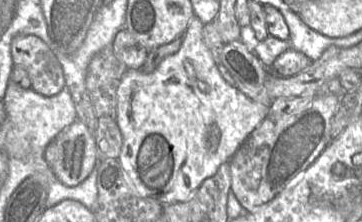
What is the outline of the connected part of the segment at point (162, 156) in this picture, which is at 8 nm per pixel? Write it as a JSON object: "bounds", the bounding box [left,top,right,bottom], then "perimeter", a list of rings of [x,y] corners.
{"bounds":[115,17,270,205],"perimeter":[[[193,17],[176,53],[165,57],[151,73],[127,68],[117,89],[115,120],[123,137],[118,160],[133,190],[163,205],[189,200],[206,178],[213,176],[221,164],[229,162],[269,113],[270,105],[253,101],[223,79],[214,60],[214,51],[204,43],[203,26],[200,19]]]}

